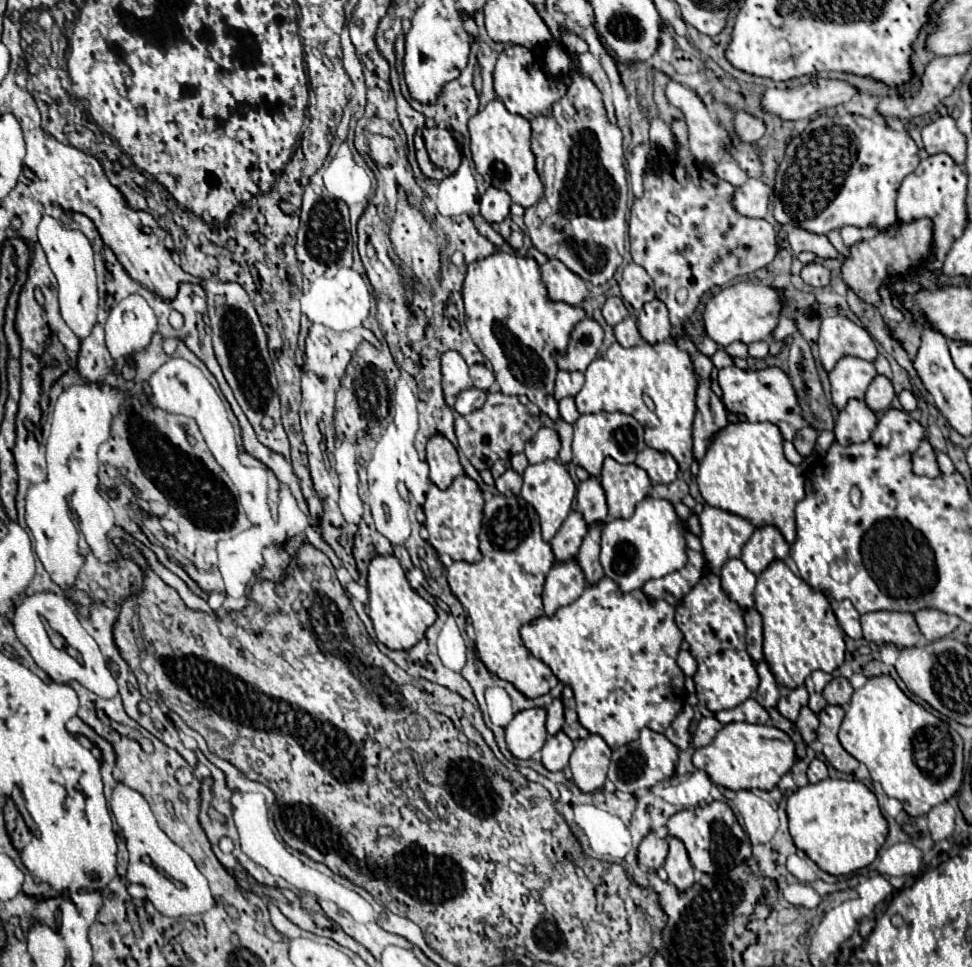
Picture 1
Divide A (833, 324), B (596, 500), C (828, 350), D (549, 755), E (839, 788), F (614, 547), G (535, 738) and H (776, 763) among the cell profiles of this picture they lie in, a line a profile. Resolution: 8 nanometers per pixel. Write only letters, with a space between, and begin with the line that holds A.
A C
B
D
E
F
G
H

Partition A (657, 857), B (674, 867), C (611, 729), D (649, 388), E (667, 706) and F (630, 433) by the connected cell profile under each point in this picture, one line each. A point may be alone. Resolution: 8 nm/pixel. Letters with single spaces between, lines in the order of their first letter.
A
B
C E
D
F

